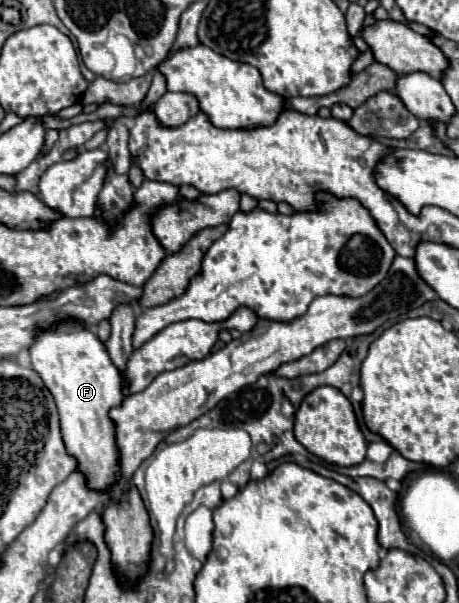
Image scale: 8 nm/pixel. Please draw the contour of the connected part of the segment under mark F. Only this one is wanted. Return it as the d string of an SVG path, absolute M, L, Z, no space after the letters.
M74 321L58 323L52 331L38 331L32 347L32 367L54 395L62 441L68 455L76 459L76 469L86 477L92 491L108 491L120 485L120 453L116 449L116 425L108 417L112 407L122 405L122 379L102 341L86 327Z

